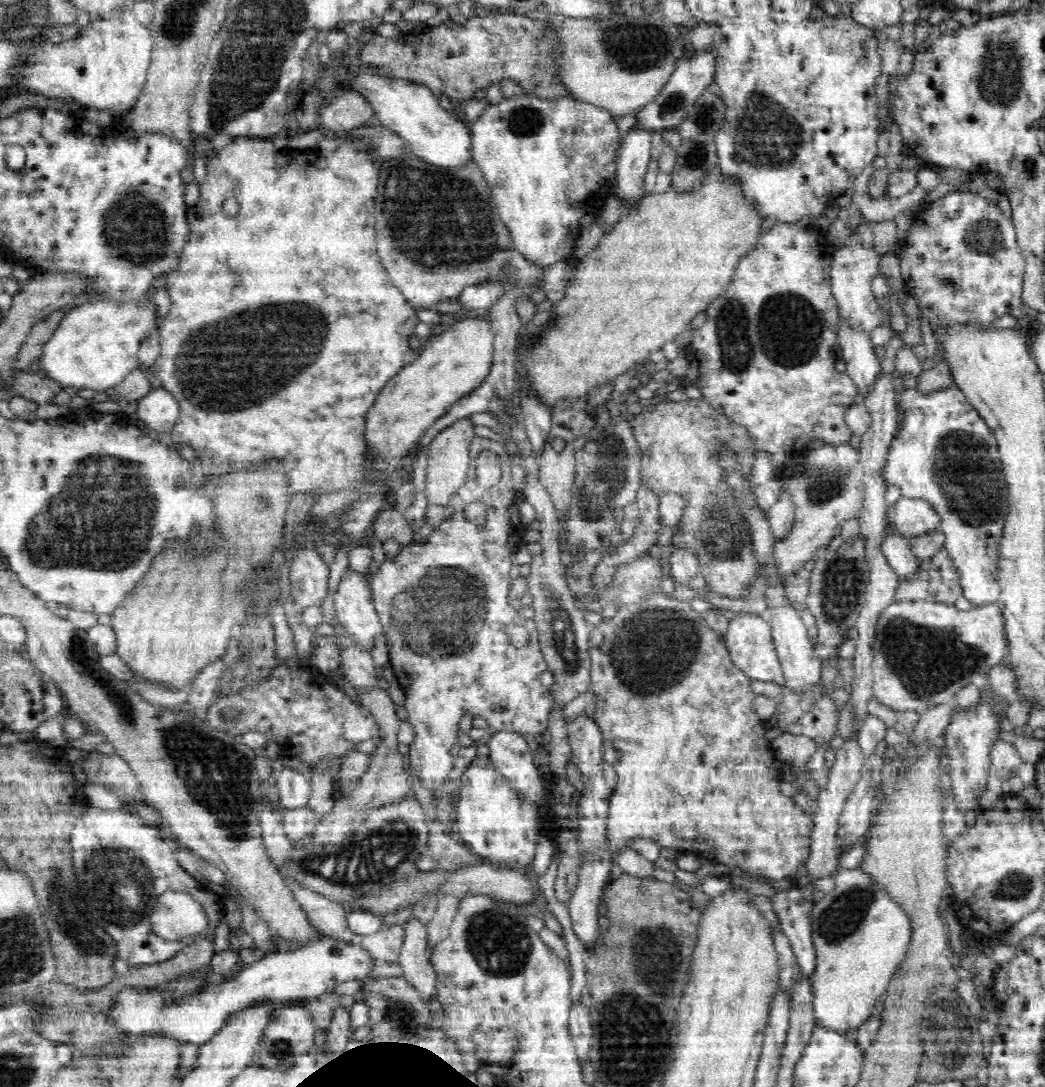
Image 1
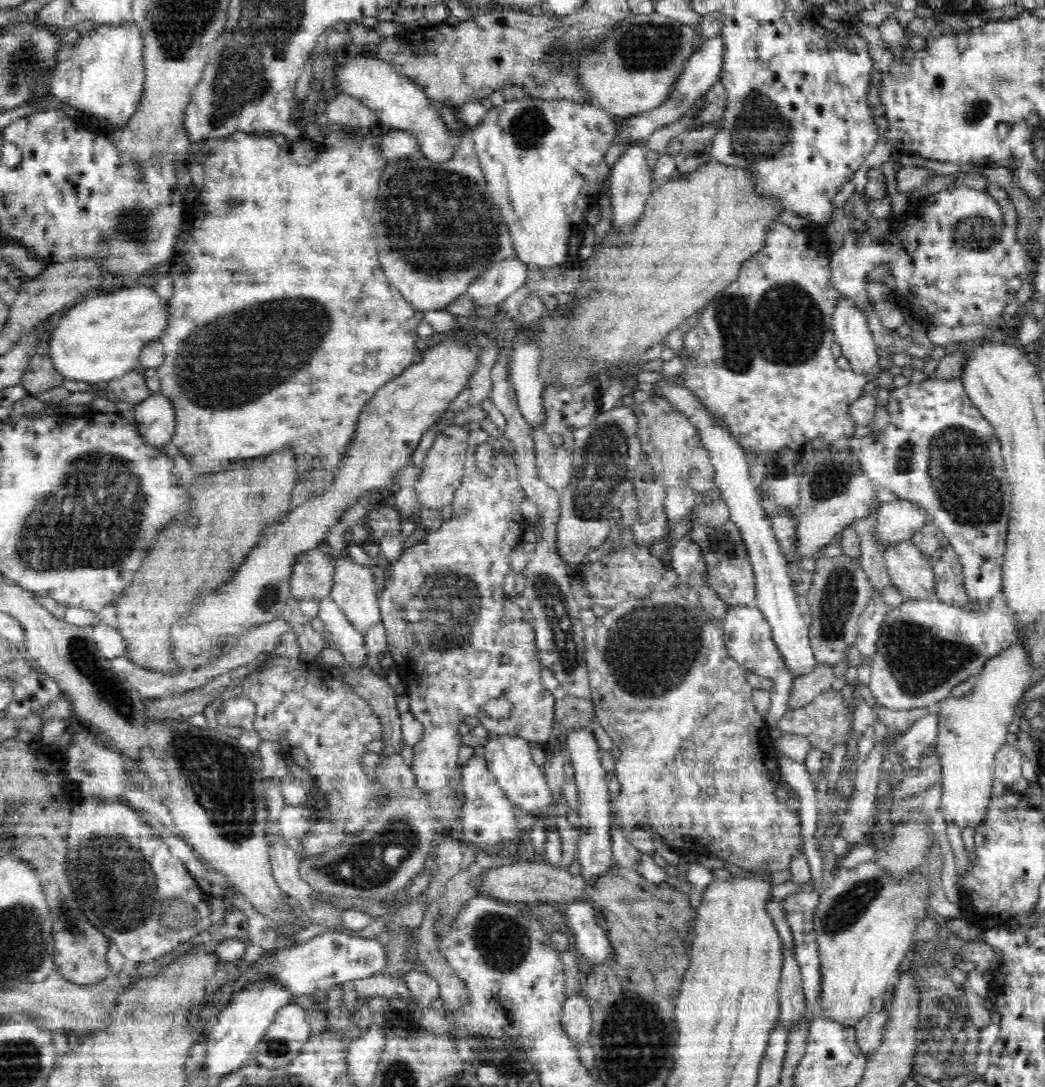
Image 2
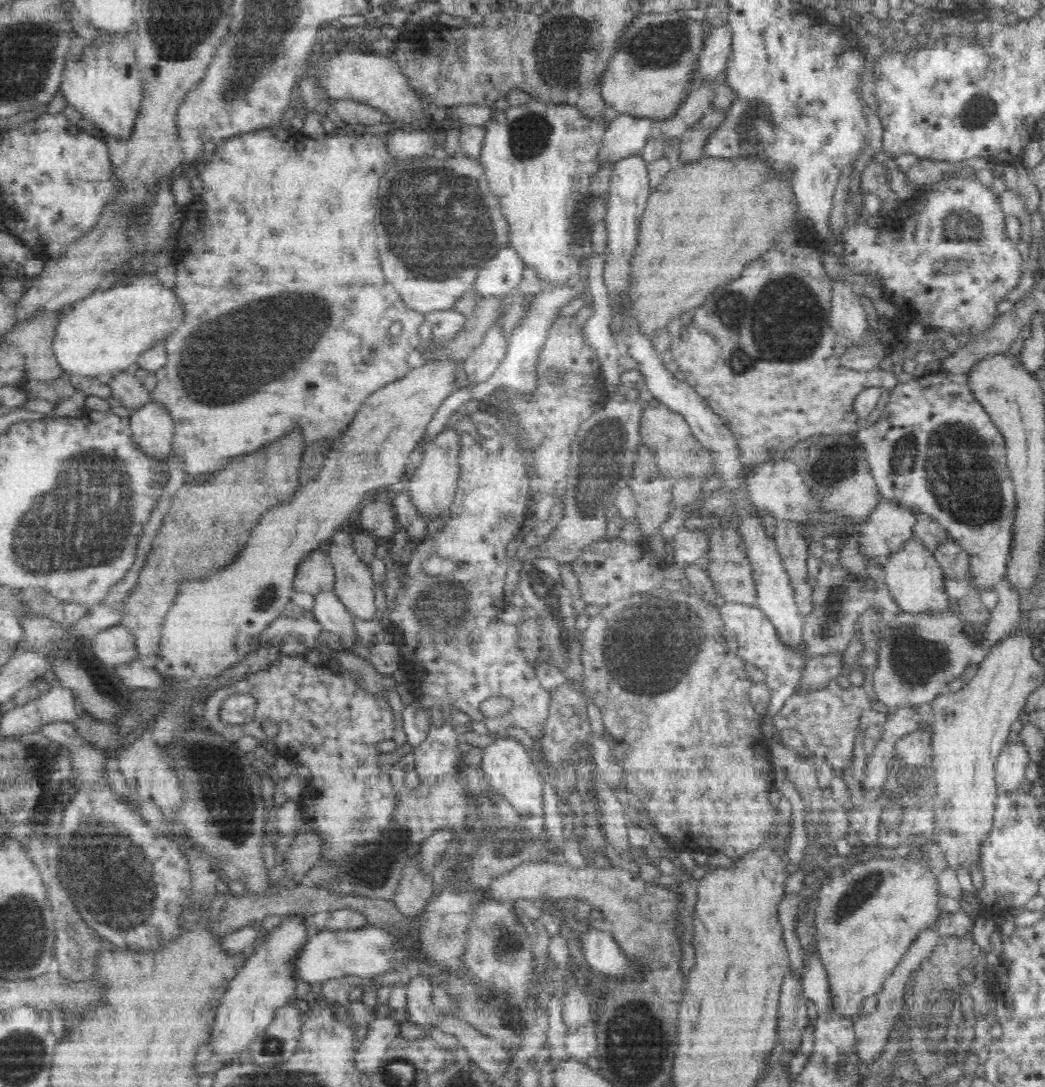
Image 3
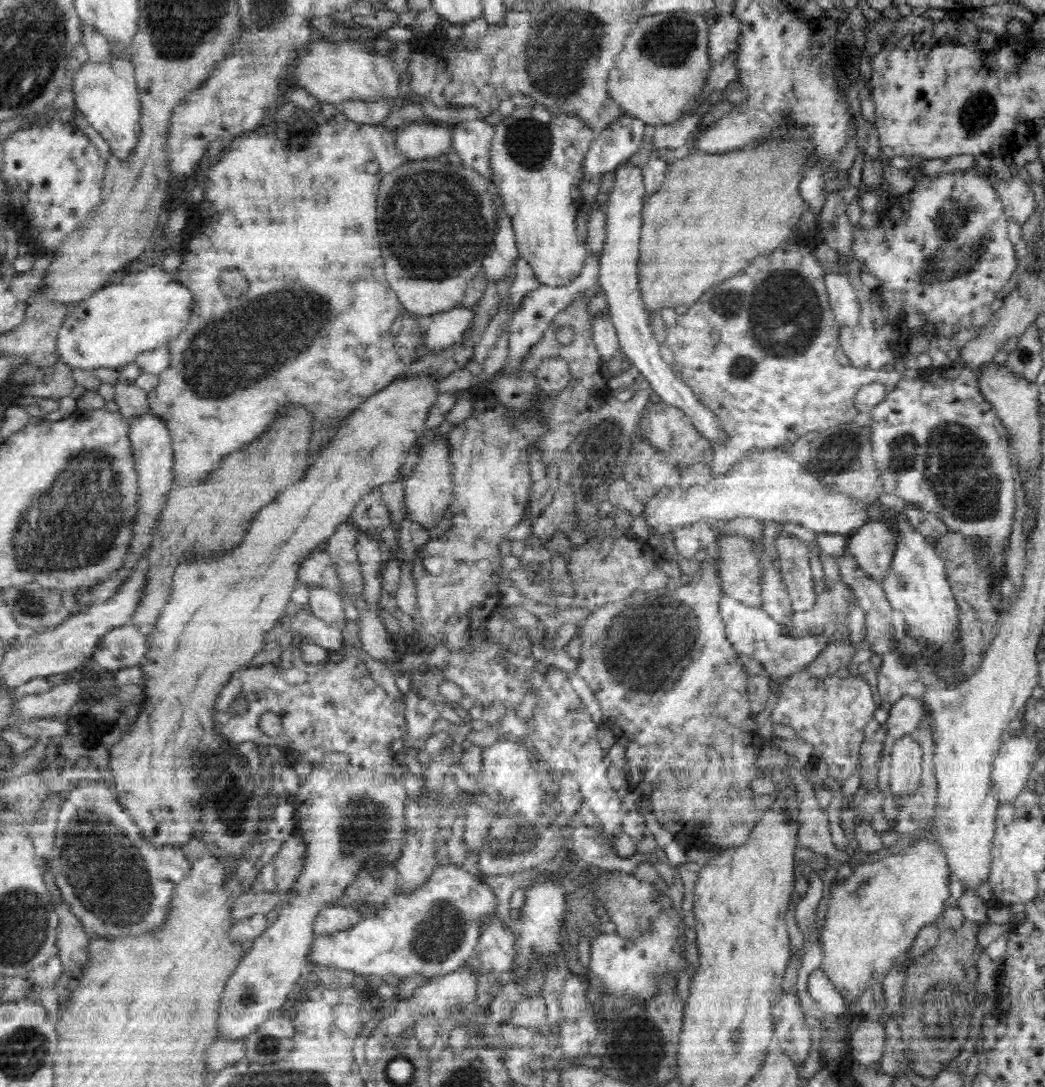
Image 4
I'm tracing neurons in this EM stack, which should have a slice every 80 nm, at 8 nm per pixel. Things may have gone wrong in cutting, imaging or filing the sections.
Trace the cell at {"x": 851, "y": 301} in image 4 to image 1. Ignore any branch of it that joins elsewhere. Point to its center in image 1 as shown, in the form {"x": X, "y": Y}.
{"x": 863, "y": 364}

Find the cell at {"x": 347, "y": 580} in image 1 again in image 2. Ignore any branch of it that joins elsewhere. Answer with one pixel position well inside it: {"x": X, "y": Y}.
{"x": 355, "y": 591}

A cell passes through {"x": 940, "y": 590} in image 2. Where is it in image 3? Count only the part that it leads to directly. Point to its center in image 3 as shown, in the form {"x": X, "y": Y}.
{"x": 957, "y": 565}

